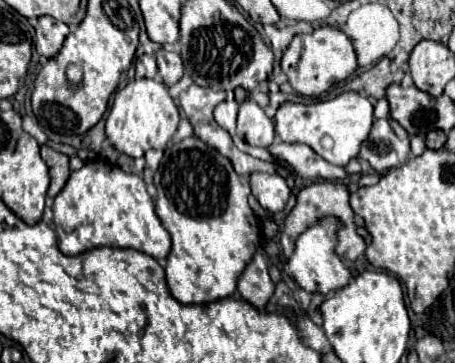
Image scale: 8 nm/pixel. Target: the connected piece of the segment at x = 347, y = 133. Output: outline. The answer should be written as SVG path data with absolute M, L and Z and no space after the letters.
M347 91L329 101L317 101L311 105L285 103L275 115L275 131L285 143L305 143L325 161L345 167L351 159L359 157L359 149L369 137L373 127L373 105L367 97Z

